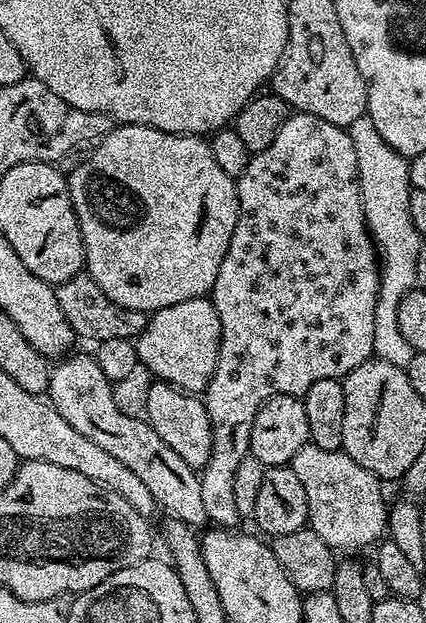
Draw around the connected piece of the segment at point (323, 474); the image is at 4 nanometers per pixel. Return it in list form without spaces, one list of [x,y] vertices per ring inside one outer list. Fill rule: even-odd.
[[[309,442],[295,455],[290,467],[305,487],[308,526],[334,550],[371,547],[385,535],[388,506],[384,504],[382,482],[345,452],[324,450]]]

